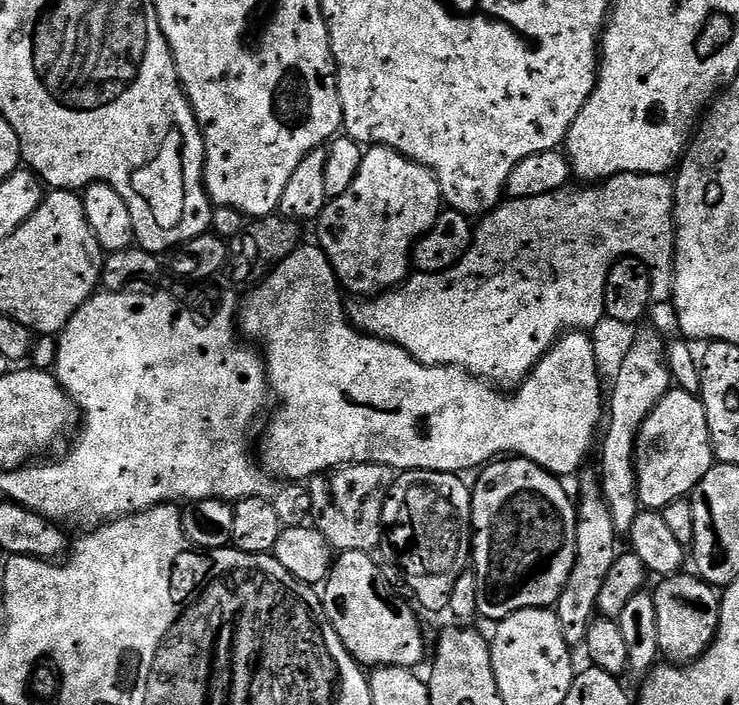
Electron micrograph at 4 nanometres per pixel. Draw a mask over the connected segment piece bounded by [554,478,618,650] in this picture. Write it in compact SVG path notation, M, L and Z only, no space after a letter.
M599 479L582 481L576 517L574 570L570 570L570 582L566 582L558 602L554 606L558 626L562 626L562 638L566 638L568 647L573 650L579 649L579 644L581 647L588 639L588 627L591 626L597 615L598 594L602 594L602 585L606 582L606 574L610 574L610 566L614 566L618 555L616 543L618 543L618 537L614 530L614 522L610 519L610 506L602 494Z

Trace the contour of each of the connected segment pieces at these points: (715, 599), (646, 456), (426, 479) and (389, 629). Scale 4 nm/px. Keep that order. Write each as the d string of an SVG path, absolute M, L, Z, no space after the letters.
M677 574L659 581L654 588L654 610L658 610L658 642L665 661L683 666L699 660L714 642L720 628L721 593L699 575Z
M673 387L650 410L636 439L636 495L648 510L662 510L670 502L691 497L702 478L712 469L714 453L706 410L699 395Z
M408 470L403 474L397 475L394 486L390 490L388 495L388 501L384 507L384 526L386 529L387 543L392 543L392 548L396 551L396 560L400 563L400 568L404 571L404 580L408 583L410 591L416 595L415 603L419 605L421 609L425 608L428 612L440 612L449 607L451 602L451 591L454 590L455 583L458 582L458 578L470 564L470 548L466 543L466 533L470 528L470 521L472 518L472 488L469 485L464 485L459 475L455 472L422 472L419 470Z
M342 552L335 557L328 578L322 585L324 613L330 626L338 634L342 646L355 658L356 663L368 670L378 668L410 668L424 660L424 632L420 629L417 609L404 600L395 600L378 565L367 552Z

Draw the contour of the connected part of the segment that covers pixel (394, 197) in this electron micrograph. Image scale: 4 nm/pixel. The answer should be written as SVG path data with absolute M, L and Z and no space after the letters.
M372 146L365 151L362 166L358 166L358 174L354 182L350 182L350 190L329 200L316 217L315 243L326 254L345 293L353 292L356 298L371 298L381 292L391 292L408 279L412 249L436 225L441 211L440 184L431 170L393 148Z

